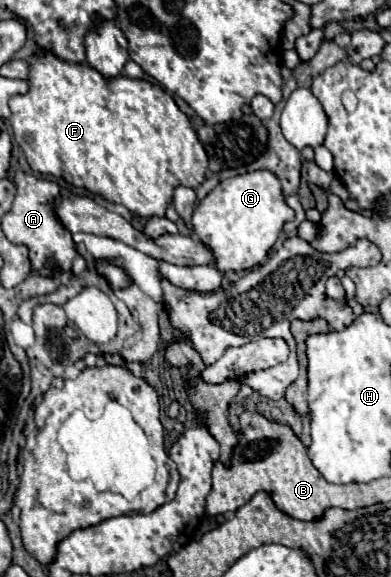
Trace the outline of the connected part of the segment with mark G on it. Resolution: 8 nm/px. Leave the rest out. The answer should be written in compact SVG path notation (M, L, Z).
M254 170L222 180L192 214L196 236L214 252L214 266L234 272L260 264L288 220L294 220L294 210L286 204L280 180L270 170Z

